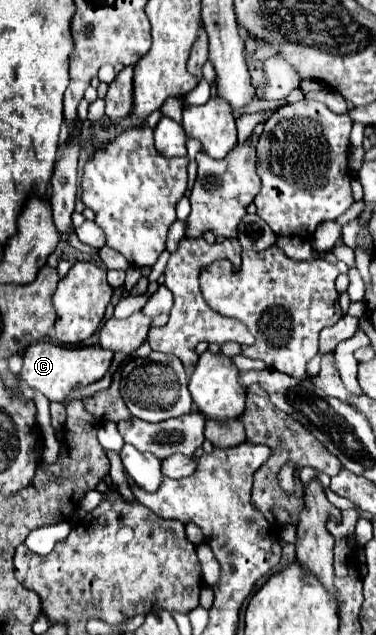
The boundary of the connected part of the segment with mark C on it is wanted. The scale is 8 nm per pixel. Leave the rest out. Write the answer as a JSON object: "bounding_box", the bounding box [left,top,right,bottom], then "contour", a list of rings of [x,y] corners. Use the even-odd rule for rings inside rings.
{"bounding_box":[19,341,113,401],"contour":[[[39,341],[27,347],[27,351],[23,353],[23,369],[19,373],[19,379],[27,383],[31,389],[41,391],[49,401],[65,401],[75,387],[87,387],[99,381],[107,373],[111,359],[113,359],[113,353],[101,347],[65,349],[49,341]]]}

